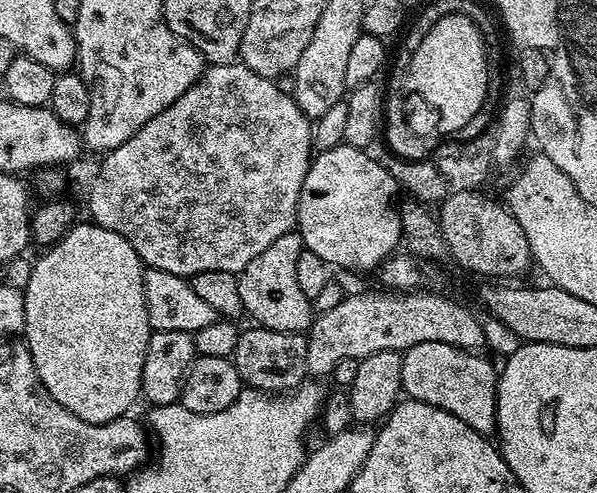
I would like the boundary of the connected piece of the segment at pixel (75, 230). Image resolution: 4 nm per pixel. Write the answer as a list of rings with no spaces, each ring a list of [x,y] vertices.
[[[75,223],[66,230],[66,234],[55,245],[49,246],[32,264],[32,279],[28,279],[28,287],[24,290],[24,315],[26,316],[26,328],[24,330],[24,344],[30,350],[32,363],[42,380],[42,386],[50,394],[56,403],[60,403],[72,415],[84,419],[88,423],[108,423],[117,417],[127,416],[131,412],[134,400],[139,400],[142,391],[142,368],[144,367],[144,355],[148,351],[150,334],[152,332],[148,323],[149,307],[146,306],[144,295],[144,279],[142,278],[144,266],[140,255],[124,239],[124,235],[116,235],[116,231],[108,231],[108,227],[100,227],[93,223],[81,225]]]

